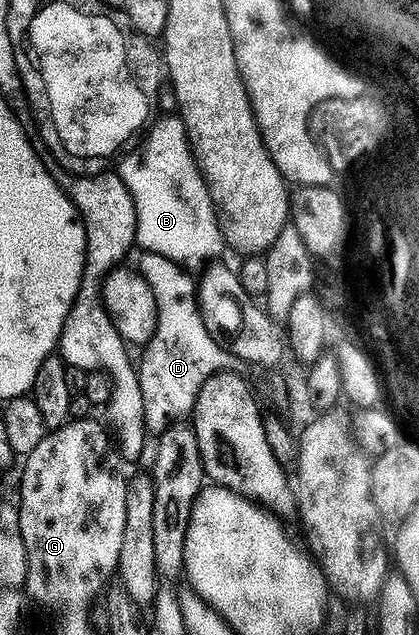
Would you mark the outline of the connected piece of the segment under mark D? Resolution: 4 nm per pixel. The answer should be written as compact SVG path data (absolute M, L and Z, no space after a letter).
M148 253L141 255L140 274L154 291L159 323L153 340L139 361L138 375L143 389L144 409L149 413L149 426L159 435L172 423L186 422L195 412L205 382L234 367L234 354L225 351L200 312L197 283L192 274L176 261Z

